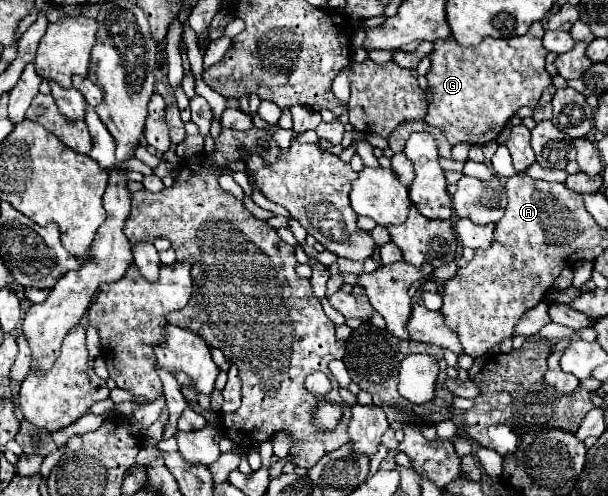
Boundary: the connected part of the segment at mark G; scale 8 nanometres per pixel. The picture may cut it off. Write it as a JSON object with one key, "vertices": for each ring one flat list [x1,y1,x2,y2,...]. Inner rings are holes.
{"vertices":[[534,23,522,37,484,37,480,45,472,47,462,47,452,37,438,39,430,53,432,67,426,73,432,97,424,121,430,127,438,127,450,145,460,141,470,145,496,141,508,119,524,105,534,109,542,91,552,83,544,69,548,51,542,45,542,35,544,27]]}

